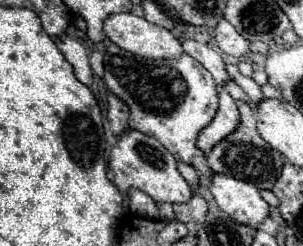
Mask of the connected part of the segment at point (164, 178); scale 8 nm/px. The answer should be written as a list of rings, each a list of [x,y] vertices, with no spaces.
[[[126,130],[118,136],[118,142],[110,154],[110,180],[124,196],[128,194],[130,188],[138,188],[152,196],[156,202],[178,204],[188,202],[192,198],[192,188],[178,172],[176,158],[156,138],[136,130]]]

